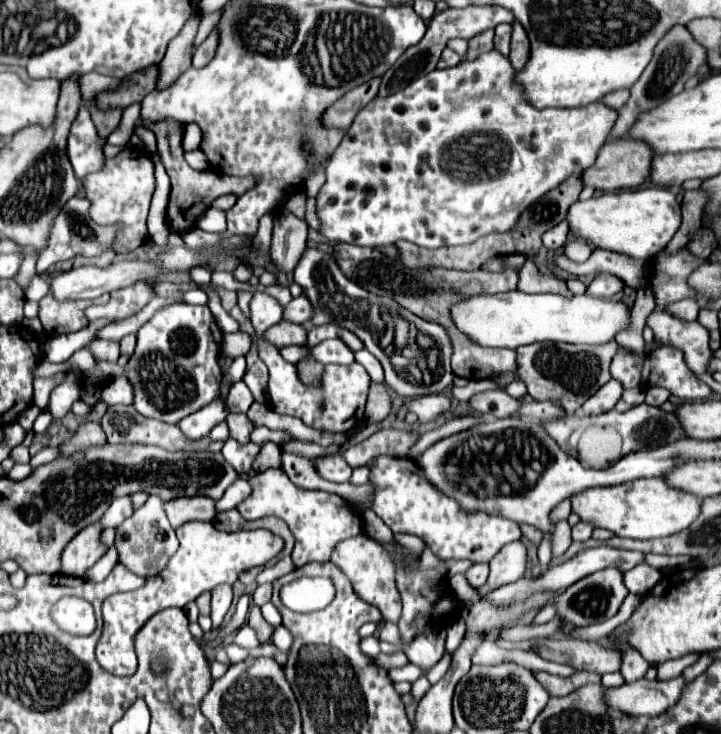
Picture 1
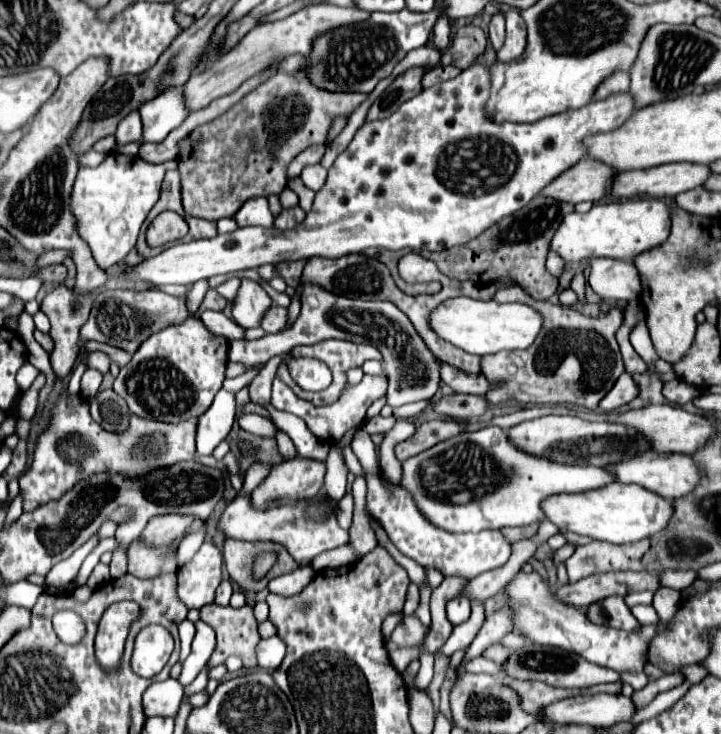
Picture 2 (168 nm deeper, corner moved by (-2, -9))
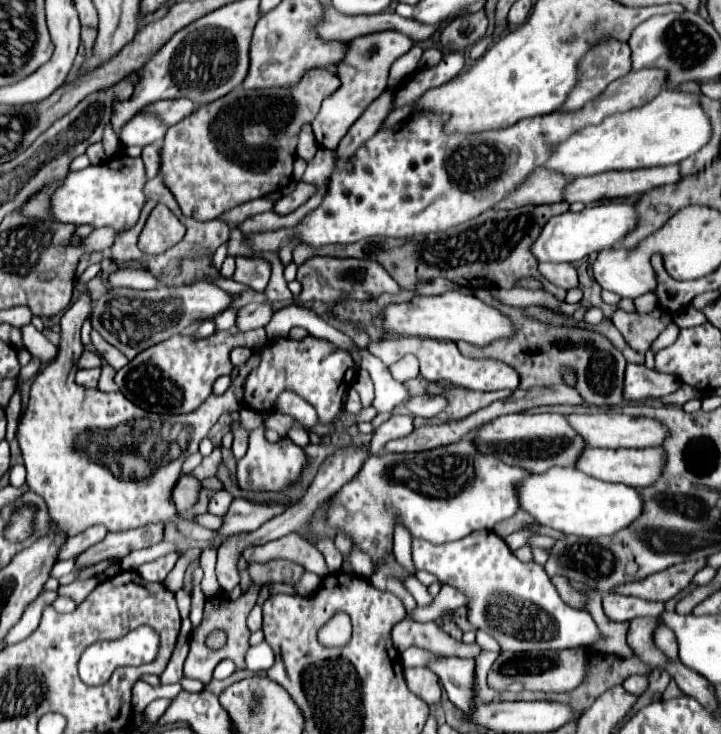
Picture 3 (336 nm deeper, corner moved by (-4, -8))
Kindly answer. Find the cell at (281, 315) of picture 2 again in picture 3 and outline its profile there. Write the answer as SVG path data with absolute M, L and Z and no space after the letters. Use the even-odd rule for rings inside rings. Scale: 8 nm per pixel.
M265 302L265 304L247 304L247 306L243 306L243 308L237 310L237 322L235 322L235 326L241 332L263 328L271 320L271 316L273 316L273 310L271 310L269 302Z

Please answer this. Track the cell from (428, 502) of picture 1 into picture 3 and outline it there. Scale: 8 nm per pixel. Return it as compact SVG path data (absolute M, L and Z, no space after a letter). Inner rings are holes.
M479 530L457 542L441 546L425 540L413 540L413 562L417 570L427 570L435 574L439 582L465 594L469 600L469 624L493 636L501 650L561 650L591 646L599 640L599 630L591 614L565 604L543 566L521 562L495 532Z

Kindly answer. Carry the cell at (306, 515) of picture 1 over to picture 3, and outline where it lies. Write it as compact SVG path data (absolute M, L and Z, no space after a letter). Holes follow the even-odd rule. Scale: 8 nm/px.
M195 514L193 516L193 522L195 524L199 524L199 526L205 526L205 528L211 528L211 530L217 530L219 528L219 524L223 522L223 518L221 516L213 516L213 514Z

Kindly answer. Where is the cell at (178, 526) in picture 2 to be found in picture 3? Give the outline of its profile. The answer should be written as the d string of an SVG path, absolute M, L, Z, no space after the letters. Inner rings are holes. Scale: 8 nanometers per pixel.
M149 524L145 528L107 534L99 544L87 548L75 558L75 568L93 566L107 558L123 558L133 550L141 550L141 548L159 544L163 538L163 528L165 528L163 524Z

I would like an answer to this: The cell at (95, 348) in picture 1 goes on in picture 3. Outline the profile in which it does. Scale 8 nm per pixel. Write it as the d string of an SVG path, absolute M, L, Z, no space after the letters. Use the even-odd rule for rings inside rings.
M85 350L85 352L79 356L77 366L79 366L79 368L97 368L97 366L101 366L101 356L95 354L95 352Z

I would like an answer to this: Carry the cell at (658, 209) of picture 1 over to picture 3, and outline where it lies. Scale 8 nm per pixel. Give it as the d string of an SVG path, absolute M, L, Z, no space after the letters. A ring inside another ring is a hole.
M615 202L589 204L581 212L565 212L561 216L553 216L545 224L545 230L541 230L539 238L531 244L531 252L539 262L577 262L593 252L617 246L621 238L637 224L635 216L637 214L631 204Z

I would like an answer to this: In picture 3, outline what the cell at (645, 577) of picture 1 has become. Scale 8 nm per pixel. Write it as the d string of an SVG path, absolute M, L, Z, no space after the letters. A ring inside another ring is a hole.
M605 594L603 596L603 612L611 620L633 620L633 618L657 618L665 604L657 602L645 602L641 598L623 596L623 594Z

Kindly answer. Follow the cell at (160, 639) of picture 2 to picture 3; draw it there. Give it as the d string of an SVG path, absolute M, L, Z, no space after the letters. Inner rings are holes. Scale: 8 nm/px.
M141 626L141 628L129 632L127 636L119 638L119 640L95 642L81 654L79 676L85 684L93 684L93 686L105 684L111 678L113 670L119 666L141 666L141 664L151 662L157 654L157 648L159 648L159 638L157 638L155 630L149 630L149 626Z

